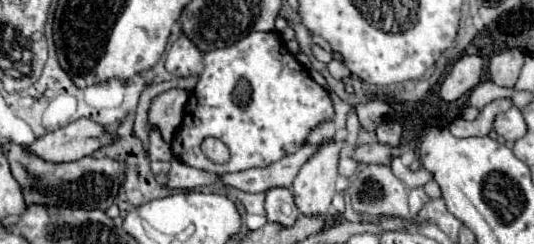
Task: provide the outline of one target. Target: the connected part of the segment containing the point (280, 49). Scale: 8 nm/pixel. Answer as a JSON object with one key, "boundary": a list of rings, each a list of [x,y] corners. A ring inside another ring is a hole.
{"boundary":[[[251,32],[237,44],[213,52],[199,52],[195,44],[179,36],[167,54],[165,68],[173,76],[199,76],[185,106],[181,128],[171,142],[175,158],[191,168],[213,174],[265,168],[297,152],[305,146],[315,126],[335,118],[327,90],[309,76],[293,54],[289,54],[277,32]],[[209,136],[227,144],[231,152],[227,164],[213,164],[201,154],[201,142]]]}

